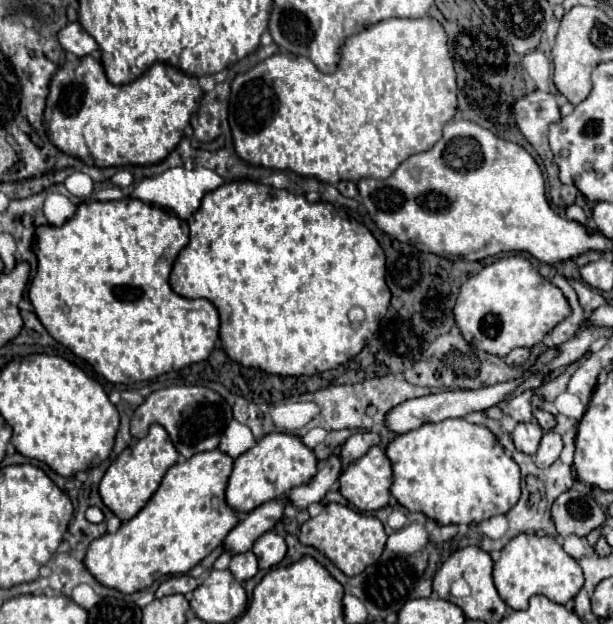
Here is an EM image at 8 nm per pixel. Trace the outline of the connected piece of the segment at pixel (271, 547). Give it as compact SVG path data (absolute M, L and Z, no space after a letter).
M270 530L270 532L262 534L254 542L252 552L258 558L258 566L262 570L270 570L270 568L278 566L280 560L284 558L284 554L286 554L286 542L284 542L282 536L278 536L274 530Z

